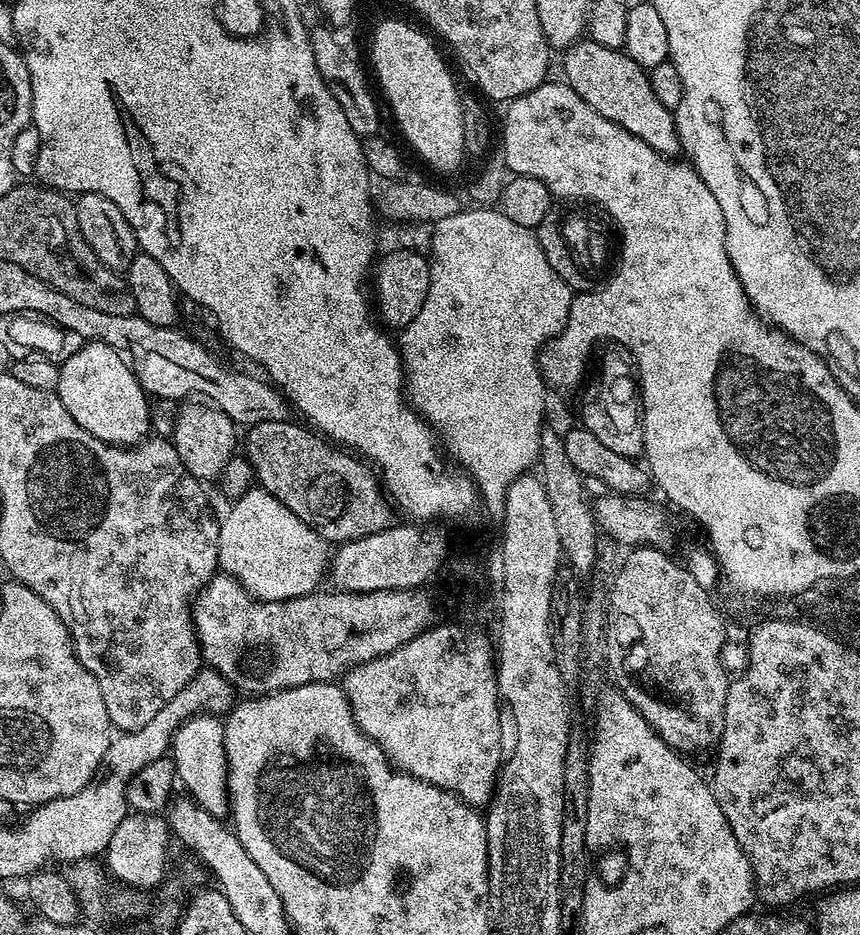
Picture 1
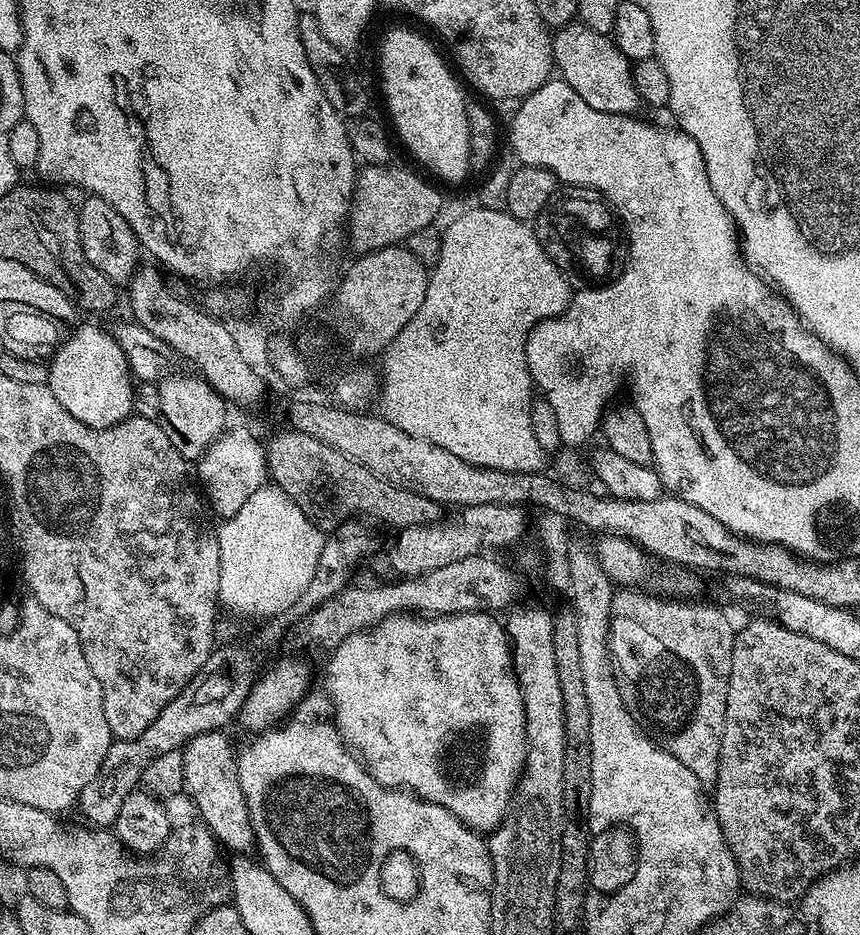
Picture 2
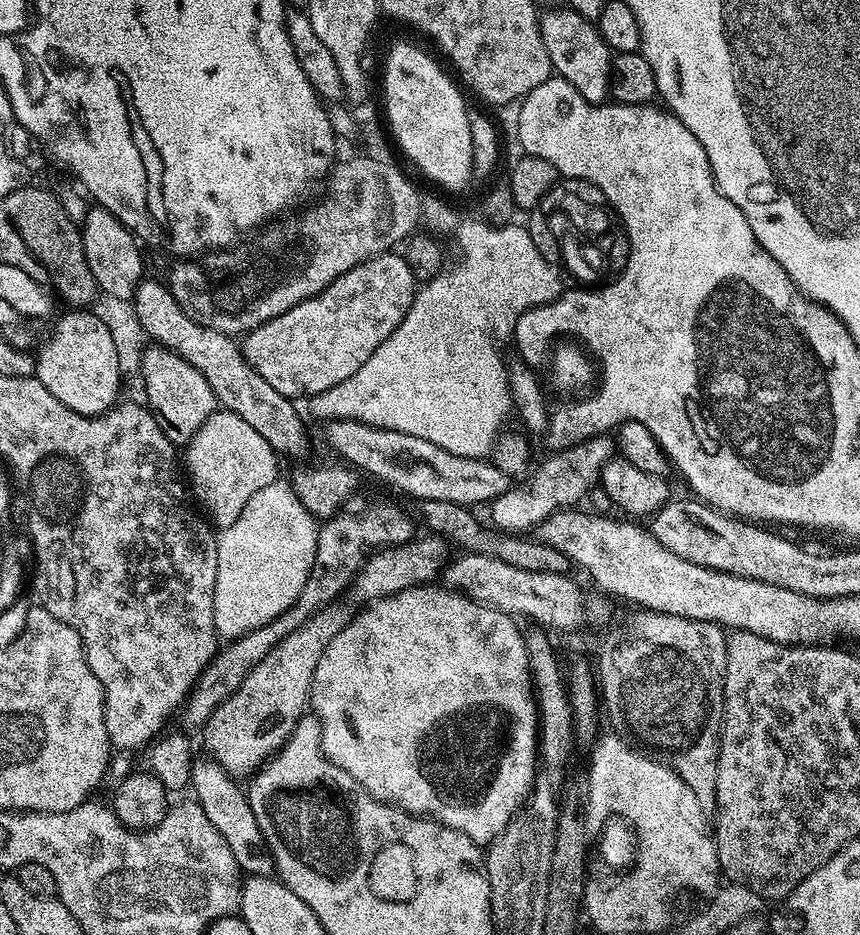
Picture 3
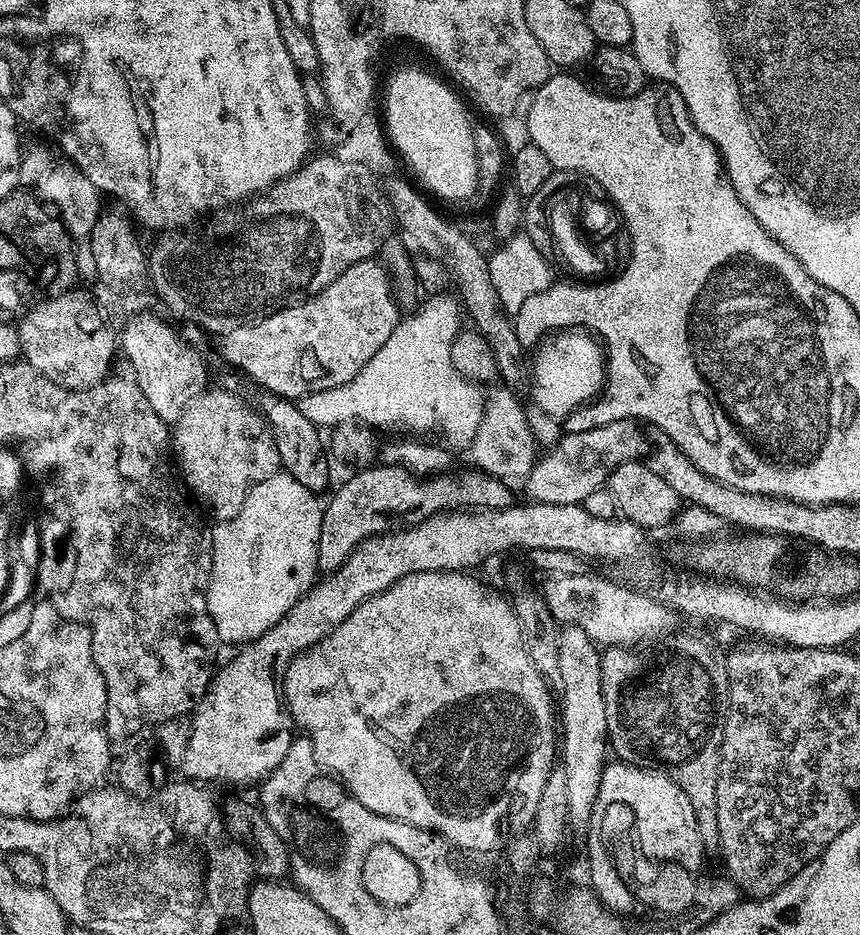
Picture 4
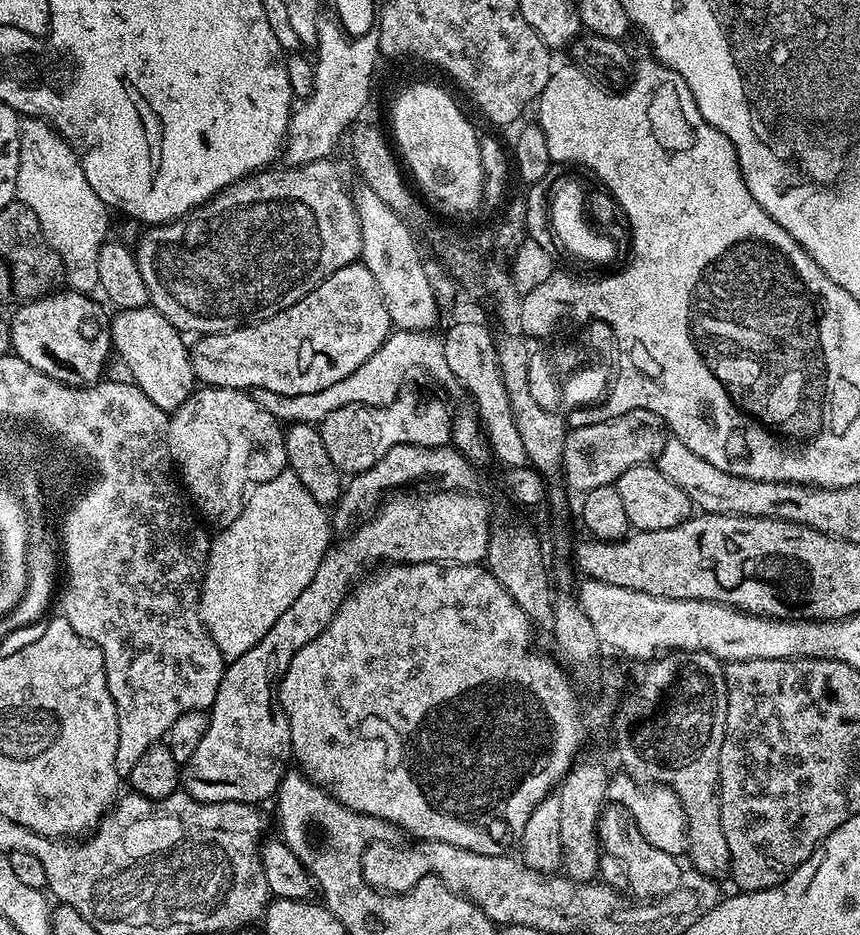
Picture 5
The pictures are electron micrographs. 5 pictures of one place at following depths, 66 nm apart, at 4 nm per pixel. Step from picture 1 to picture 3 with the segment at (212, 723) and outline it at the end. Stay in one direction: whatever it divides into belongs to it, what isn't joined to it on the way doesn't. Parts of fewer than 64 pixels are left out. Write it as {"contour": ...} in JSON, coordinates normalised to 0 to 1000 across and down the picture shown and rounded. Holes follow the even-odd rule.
{"contour":[[[245,811],[224,812],[222,846],[228,846],[227,859],[240,866],[240,875],[249,882],[249,888],[263,896],[263,905],[267,905],[267,913],[272,913],[272,922],[277,922],[280,934],[288,937],[316,937],[321,932],[321,923],[316,917],[314,905],[300,888],[300,879],[295,875],[295,866],[291,866],[288,848],[278,843],[276,831],[269,830],[253,814]]]}

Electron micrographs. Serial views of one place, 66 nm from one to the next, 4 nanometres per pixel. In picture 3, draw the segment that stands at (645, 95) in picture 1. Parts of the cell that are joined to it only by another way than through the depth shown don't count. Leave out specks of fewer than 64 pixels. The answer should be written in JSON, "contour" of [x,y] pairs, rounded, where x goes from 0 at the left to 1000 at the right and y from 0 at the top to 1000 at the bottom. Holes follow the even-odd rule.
{"contour":[[[652,6],[642,9],[628,17],[628,35],[635,48],[635,58],[640,58],[642,76],[653,82],[681,109],[701,111],[708,106],[712,91],[712,66],[714,57],[700,41],[697,29],[690,22],[677,19],[665,9]]]}

